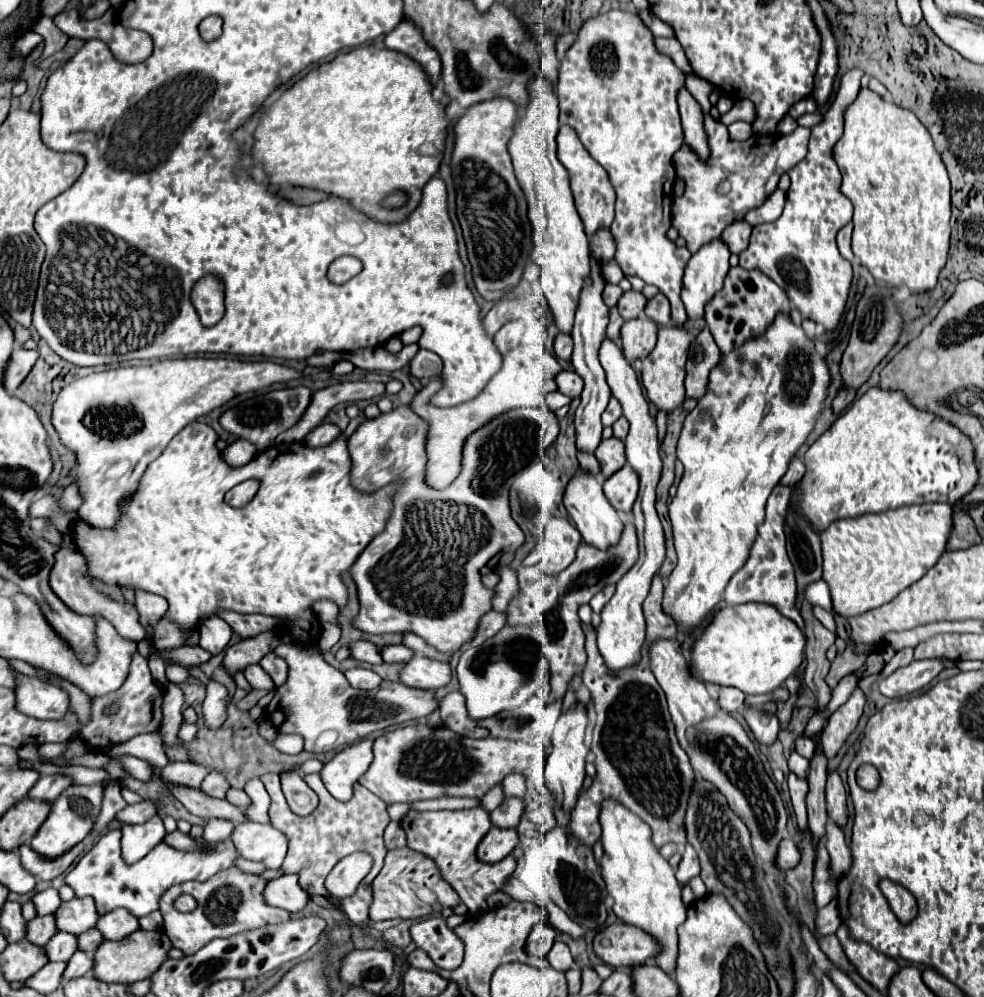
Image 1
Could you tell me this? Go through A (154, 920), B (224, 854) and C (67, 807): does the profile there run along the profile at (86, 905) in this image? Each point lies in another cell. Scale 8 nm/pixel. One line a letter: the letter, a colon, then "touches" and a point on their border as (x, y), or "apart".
A: apart
B: touches (93, 903)
C: apart

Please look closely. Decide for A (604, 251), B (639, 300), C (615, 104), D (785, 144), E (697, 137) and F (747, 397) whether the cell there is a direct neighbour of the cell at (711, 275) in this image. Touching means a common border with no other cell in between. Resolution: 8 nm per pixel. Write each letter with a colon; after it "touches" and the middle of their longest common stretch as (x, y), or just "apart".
A: apart
B: apart
C: touches (682, 287)
D: touches (705, 243)
E: apart
F: apart

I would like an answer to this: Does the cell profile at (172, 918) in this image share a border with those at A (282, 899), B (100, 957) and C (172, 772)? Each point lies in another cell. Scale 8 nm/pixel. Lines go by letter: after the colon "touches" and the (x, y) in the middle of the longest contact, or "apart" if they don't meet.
A: touches (271, 905)
B: touches (167, 938)
C: apart

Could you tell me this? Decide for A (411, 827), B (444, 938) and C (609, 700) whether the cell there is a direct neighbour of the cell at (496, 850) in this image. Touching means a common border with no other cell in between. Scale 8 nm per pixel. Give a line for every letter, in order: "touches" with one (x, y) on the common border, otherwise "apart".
A: touches (486, 862)
B: apart
C: apart

